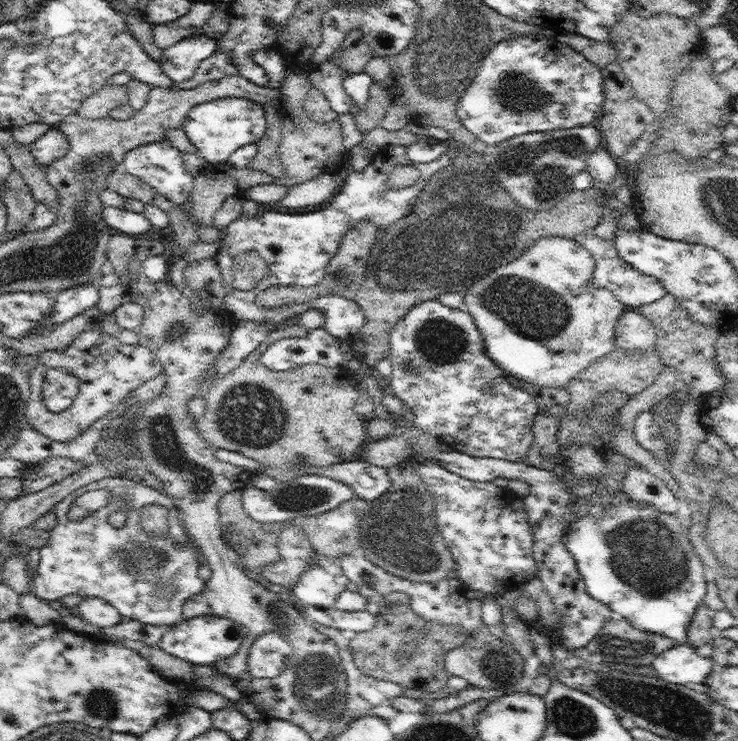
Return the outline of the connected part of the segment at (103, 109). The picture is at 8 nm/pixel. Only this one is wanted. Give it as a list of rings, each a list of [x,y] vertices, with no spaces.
[[[106,83],[99,91],[90,95],[77,110],[84,118],[96,120],[109,116],[116,105],[128,103],[127,87],[125,84]]]

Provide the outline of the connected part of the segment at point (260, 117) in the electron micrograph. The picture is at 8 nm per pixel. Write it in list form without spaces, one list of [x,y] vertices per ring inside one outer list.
[[[226,97],[202,102],[187,114],[181,128],[197,149],[196,154],[211,166],[227,163],[236,149],[257,143],[266,132],[265,108],[247,98]]]

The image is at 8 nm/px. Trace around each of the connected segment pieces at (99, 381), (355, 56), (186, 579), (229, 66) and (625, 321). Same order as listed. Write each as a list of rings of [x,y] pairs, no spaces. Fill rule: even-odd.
[[[100,325],[81,332],[68,348],[40,353],[39,359],[41,363],[37,364],[29,376],[31,395],[25,416],[30,422],[30,428],[58,442],[74,440],[76,436],[86,432],[95,420],[112,412],[130,392],[163,372],[159,358],[147,346],[140,343],[123,344],[114,335],[104,333]],[[48,367],[65,368],[73,372],[79,380],[79,391],[74,402],[62,412],[48,410],[42,400],[42,385]]]
[[[355,28],[346,33],[340,46],[330,56],[333,64],[339,64],[348,74],[361,73],[369,60],[375,57],[365,35]]]
[[[124,476],[104,477],[66,495],[53,509],[57,523],[48,530],[50,541],[39,549],[39,563],[31,576],[31,591],[41,599],[58,600],[67,594],[98,597],[117,608],[123,619],[168,628],[183,620],[184,603],[204,590],[205,581],[198,575],[199,550],[187,529],[180,525],[182,518],[177,506],[169,496],[142,484],[141,480],[128,480]],[[102,488],[111,492],[107,505],[79,521],[72,521],[68,517],[68,510],[75,498],[88,490]],[[124,503],[127,508],[123,508]],[[156,503],[167,509],[167,536],[148,534],[142,528],[142,507]],[[116,509],[127,510],[127,521],[122,528],[114,528],[109,523],[109,514]],[[168,585],[174,585],[177,593],[164,600],[158,592]]]
[[[217,48],[208,58],[205,58],[196,68],[194,76],[186,82],[175,86],[180,89],[193,89],[209,80],[220,80],[227,76],[238,75],[236,65],[231,62],[231,56],[223,49]]]
[[[625,306],[621,317],[616,321],[614,330],[614,342],[625,353],[635,353],[655,346],[654,325],[636,308]]]

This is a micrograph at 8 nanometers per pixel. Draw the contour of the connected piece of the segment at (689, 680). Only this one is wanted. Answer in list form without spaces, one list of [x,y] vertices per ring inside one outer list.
[[[688,643],[674,644],[674,647],[658,654],[652,663],[652,673],[662,680],[698,688],[704,687],[707,676],[715,668],[712,658],[703,658],[696,647]]]

